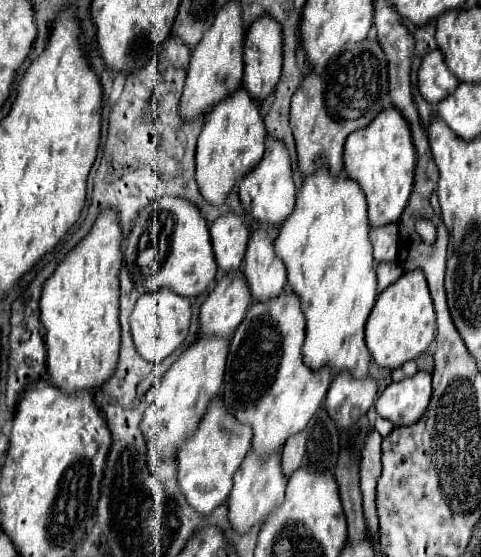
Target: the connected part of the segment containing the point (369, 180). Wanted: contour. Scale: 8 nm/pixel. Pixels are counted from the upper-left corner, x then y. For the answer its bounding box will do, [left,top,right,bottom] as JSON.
[343,108,415,226]

